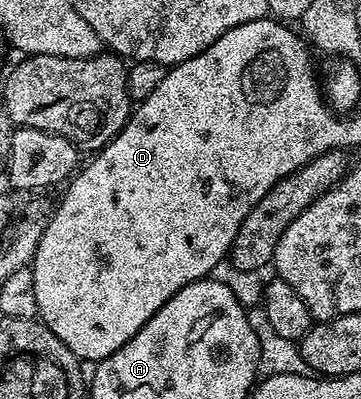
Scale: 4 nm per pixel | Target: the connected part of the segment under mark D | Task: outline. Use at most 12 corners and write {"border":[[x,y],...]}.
{"border":[[307,40],[168,67],[62,189],[38,319],[113,354],[343,120]]}

